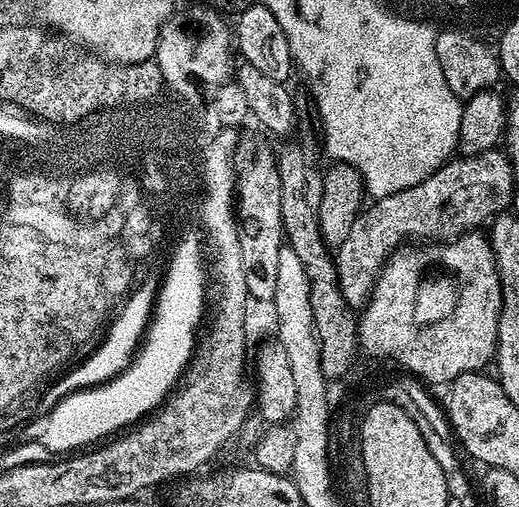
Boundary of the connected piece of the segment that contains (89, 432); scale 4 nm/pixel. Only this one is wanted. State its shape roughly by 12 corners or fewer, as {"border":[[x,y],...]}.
{"border":[[168,268],[119,376],[22,428],[57,455],[134,426],[176,388],[204,320],[204,278]]}

